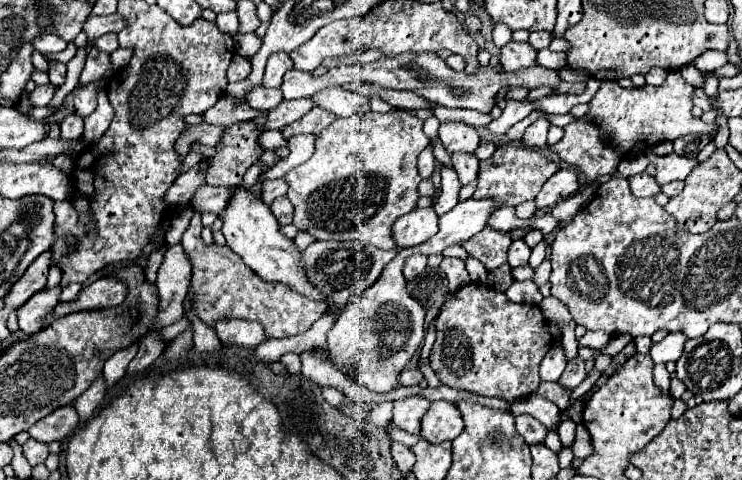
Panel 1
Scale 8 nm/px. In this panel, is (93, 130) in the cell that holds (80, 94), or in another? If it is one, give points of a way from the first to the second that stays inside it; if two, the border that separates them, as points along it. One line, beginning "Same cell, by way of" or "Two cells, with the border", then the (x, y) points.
Two cells, with the border (84, 118), (88, 118), (97, 108), (98, 88), (105, 85)

